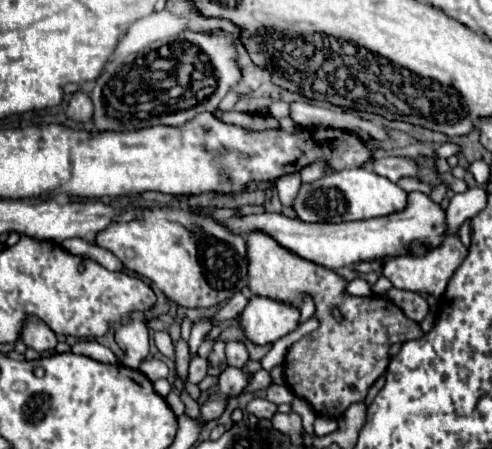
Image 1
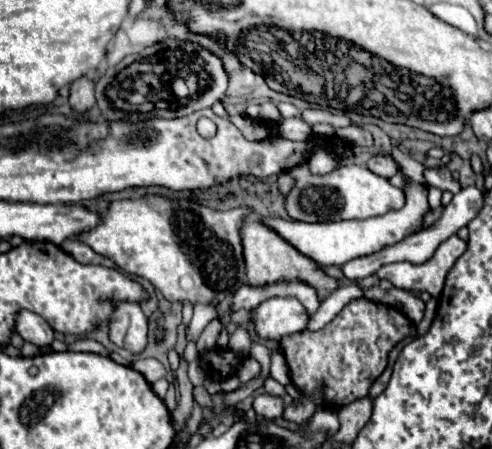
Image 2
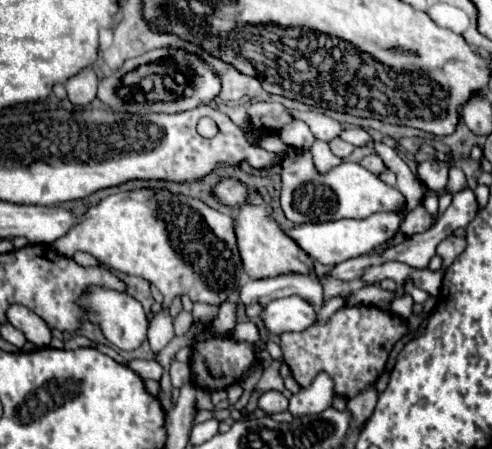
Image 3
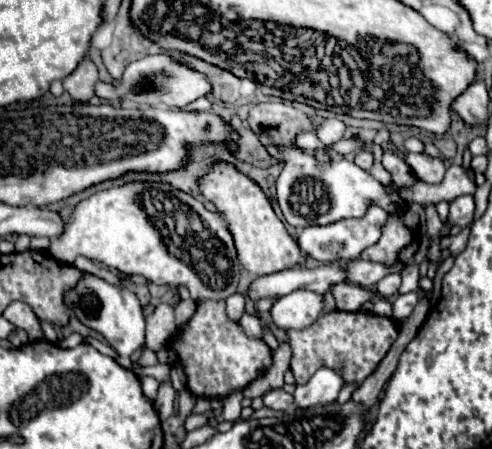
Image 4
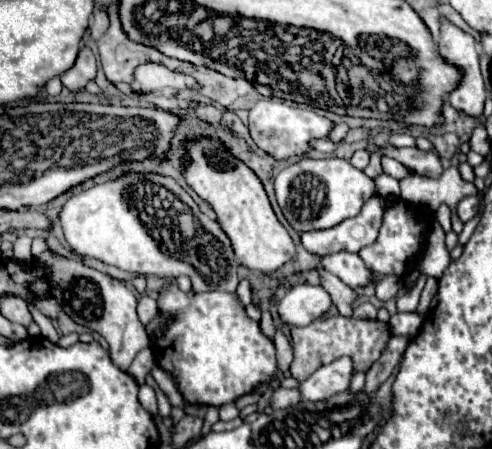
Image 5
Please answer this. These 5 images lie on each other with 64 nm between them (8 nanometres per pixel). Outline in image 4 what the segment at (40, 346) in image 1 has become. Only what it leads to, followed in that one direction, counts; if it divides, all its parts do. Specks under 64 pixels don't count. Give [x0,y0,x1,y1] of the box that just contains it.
[4,302,44,340]

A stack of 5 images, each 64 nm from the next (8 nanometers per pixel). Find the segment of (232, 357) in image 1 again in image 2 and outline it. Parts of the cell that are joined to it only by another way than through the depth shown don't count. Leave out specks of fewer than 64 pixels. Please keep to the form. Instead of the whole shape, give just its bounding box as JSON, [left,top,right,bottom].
[230,326,252,356]

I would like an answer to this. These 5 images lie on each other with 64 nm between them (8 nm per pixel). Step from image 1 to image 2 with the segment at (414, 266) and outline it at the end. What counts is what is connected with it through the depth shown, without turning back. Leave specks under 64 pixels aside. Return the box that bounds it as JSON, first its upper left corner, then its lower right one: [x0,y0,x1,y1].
[374,236,466,296]

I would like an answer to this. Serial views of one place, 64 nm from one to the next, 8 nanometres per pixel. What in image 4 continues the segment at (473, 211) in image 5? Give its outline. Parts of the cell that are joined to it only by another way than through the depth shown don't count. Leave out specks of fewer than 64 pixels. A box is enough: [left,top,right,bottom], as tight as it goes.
[442,196,474,236]

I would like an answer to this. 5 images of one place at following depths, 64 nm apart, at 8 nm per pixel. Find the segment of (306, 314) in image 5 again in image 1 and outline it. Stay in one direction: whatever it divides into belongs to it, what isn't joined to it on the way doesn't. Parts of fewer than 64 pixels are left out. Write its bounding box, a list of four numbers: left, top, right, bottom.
[242,296,300,344]

